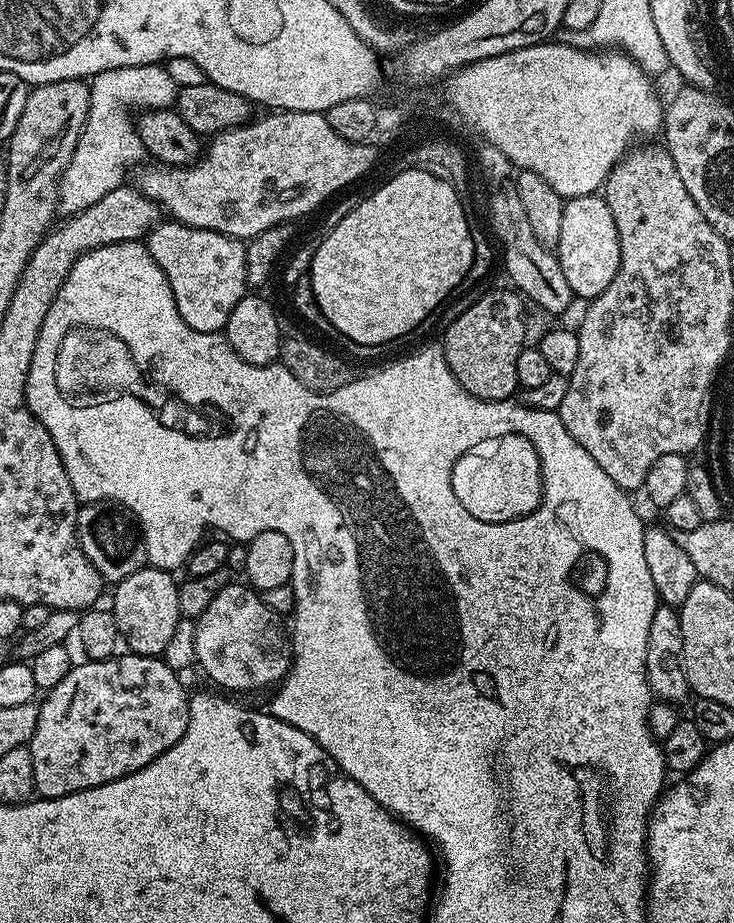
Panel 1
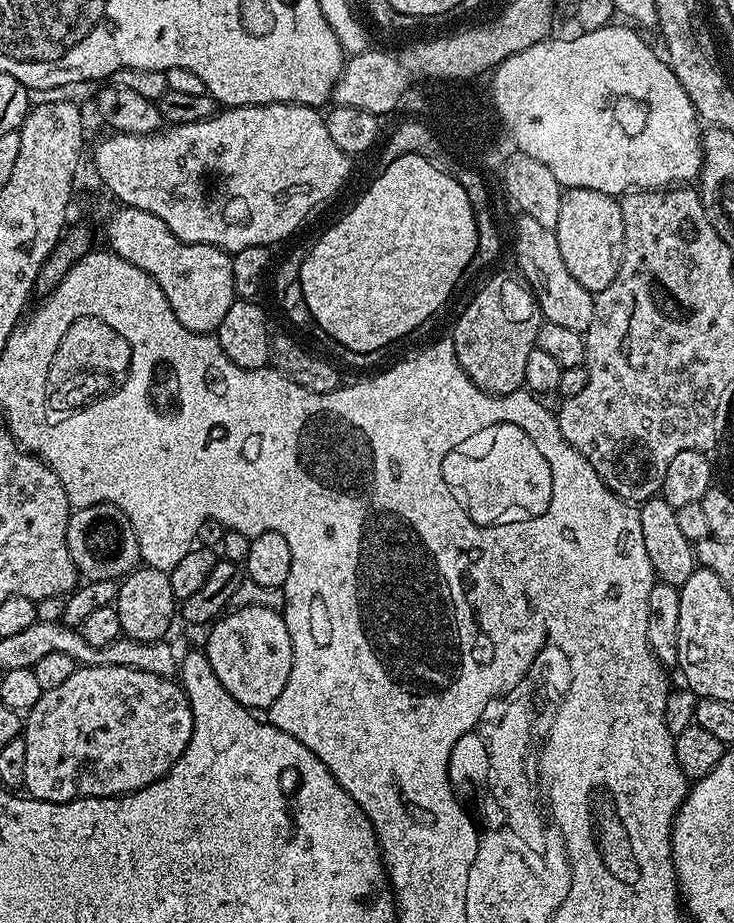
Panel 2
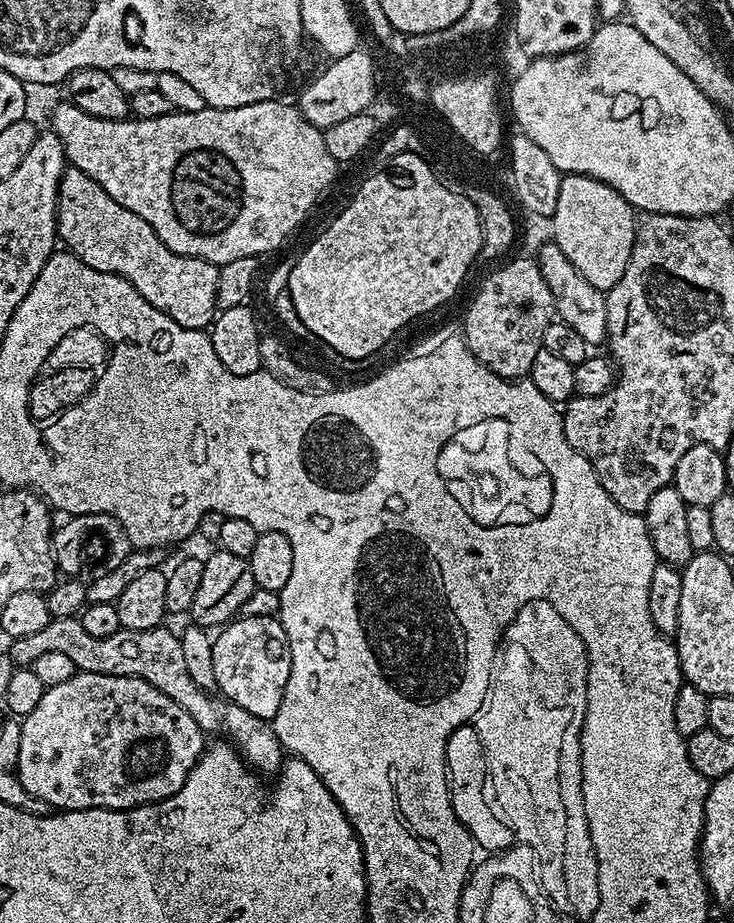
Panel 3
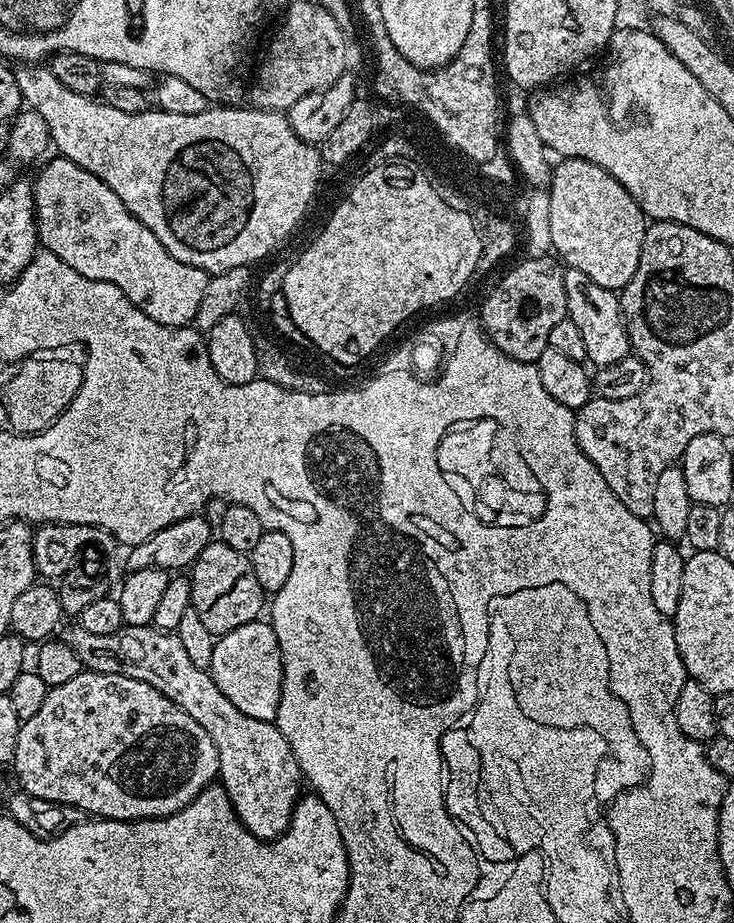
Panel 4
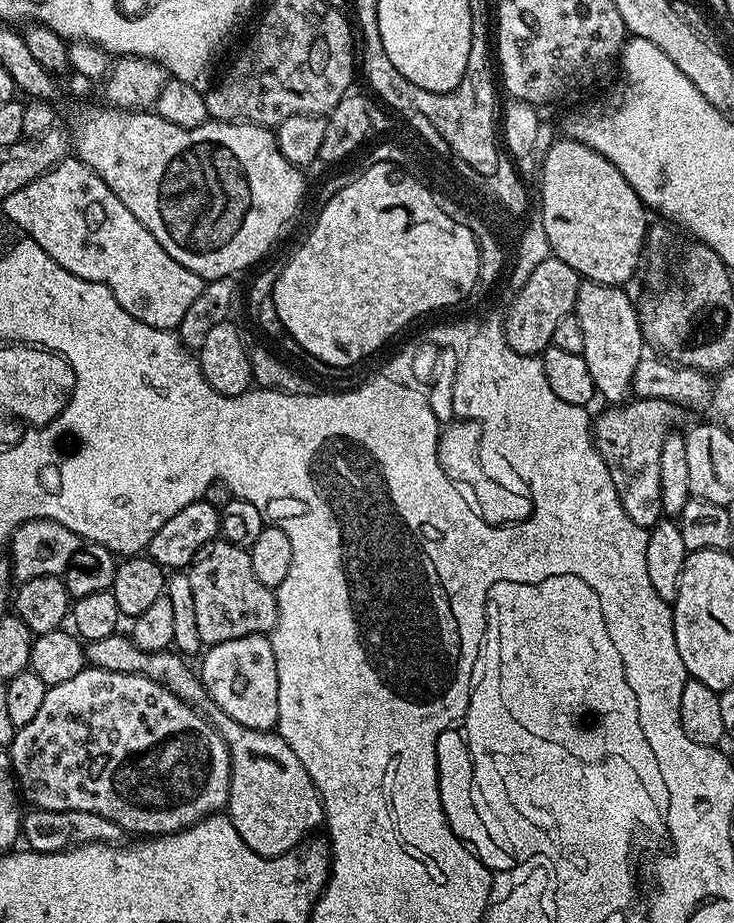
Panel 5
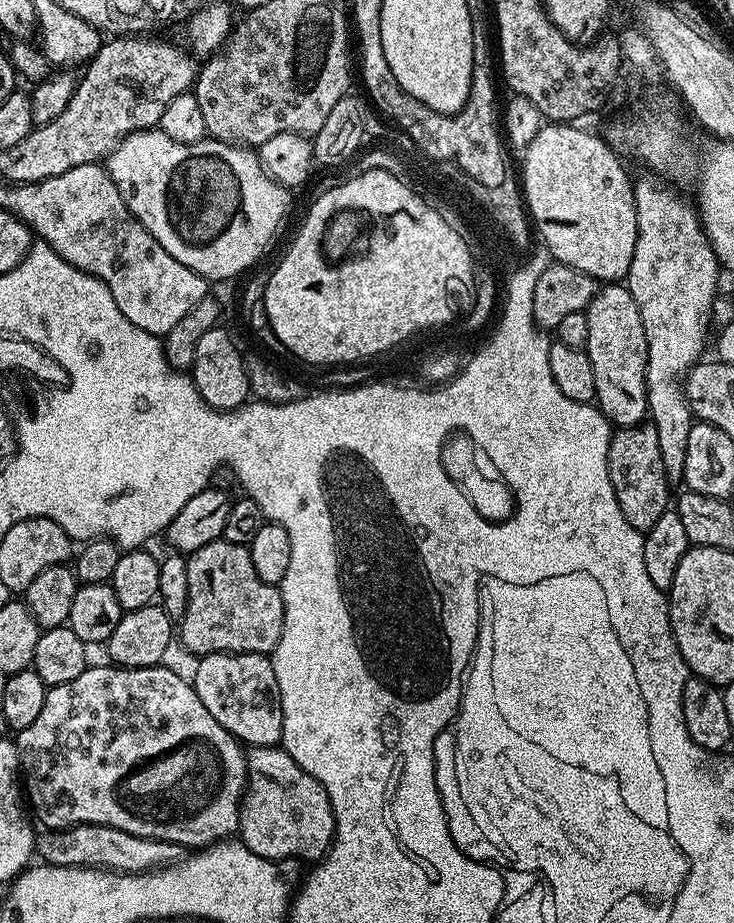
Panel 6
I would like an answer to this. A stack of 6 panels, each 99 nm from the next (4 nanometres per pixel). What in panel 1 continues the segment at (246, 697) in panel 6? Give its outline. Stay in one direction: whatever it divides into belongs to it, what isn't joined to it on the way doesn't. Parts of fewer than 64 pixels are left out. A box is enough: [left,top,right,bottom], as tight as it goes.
[192,582,292,692]

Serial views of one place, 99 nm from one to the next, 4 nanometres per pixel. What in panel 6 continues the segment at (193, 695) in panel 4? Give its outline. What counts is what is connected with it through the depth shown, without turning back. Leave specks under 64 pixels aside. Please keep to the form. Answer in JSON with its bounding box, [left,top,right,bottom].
[238,746,335,862]

